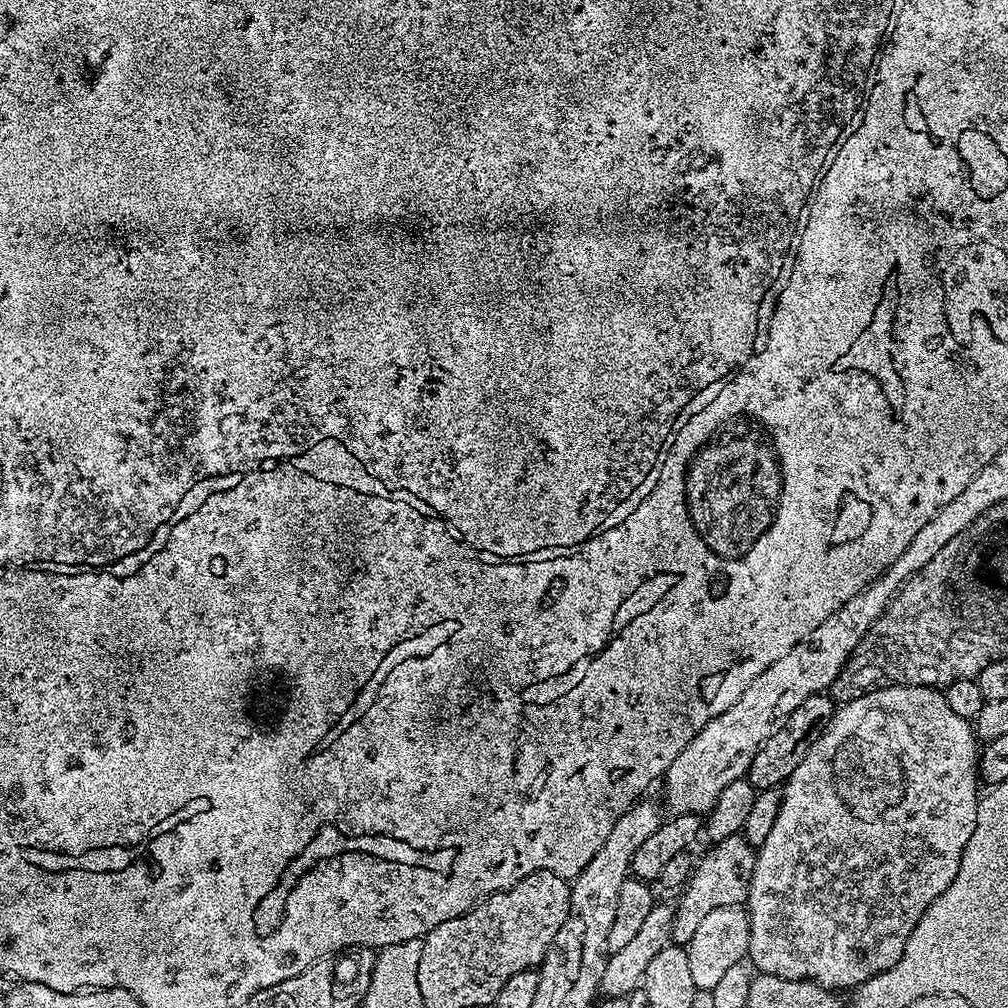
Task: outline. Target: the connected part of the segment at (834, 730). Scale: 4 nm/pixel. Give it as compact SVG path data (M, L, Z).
M918 686L879 688L862 698L851 700L849 704L839 705L832 713L832 720L828 723L828 729L820 735L818 742L814 742L814 746L810 746L810 750L806 750L806 758L802 758L802 762L798 762L798 770L794 770L794 774L790 774L790 778L784 781L782 785L784 797L782 798L782 806L778 810L778 818L774 821L774 826L770 829L770 835L766 837L766 842L762 842L762 846L756 853L756 865L752 879L748 882L746 901L746 911L750 922L750 946L748 947L747 959L753 969L757 973L774 974L778 978L813 980L815 984L833 990L841 990L840 988L855 990L862 982L866 982L894 967L902 958L902 950L906 950L906 938L910 938L914 926L918 926L918 918L922 918L922 914L926 914L926 910L942 894L942 890L946 890L946 886L950 886L950 882L954 882L954 874L958 874L958 866L962 862L966 842L970 842L970 834L974 834L974 826L976 825L976 811L980 805L976 784L978 785L978 741L976 733L969 720L958 718L958 714L954 714L954 710L950 710L950 705L947 704L943 691L934 688L919 688Z

